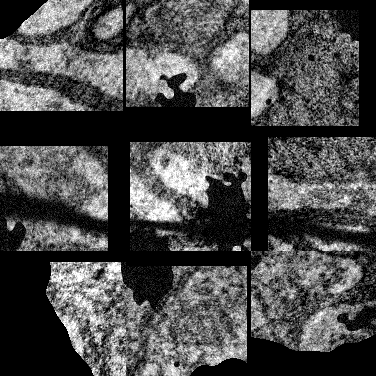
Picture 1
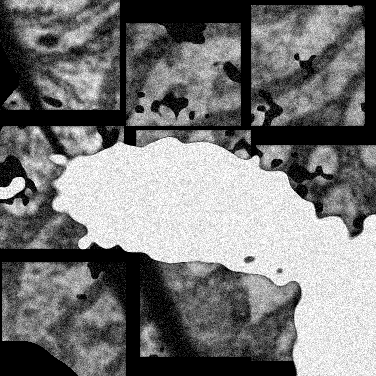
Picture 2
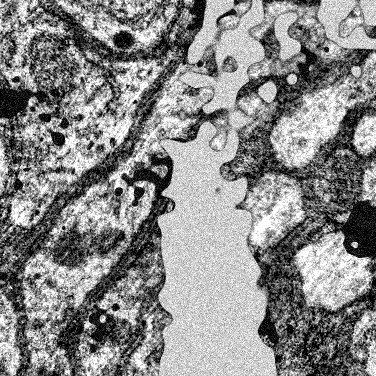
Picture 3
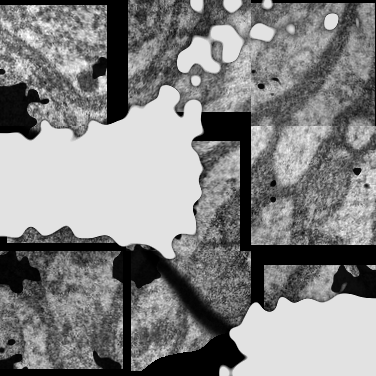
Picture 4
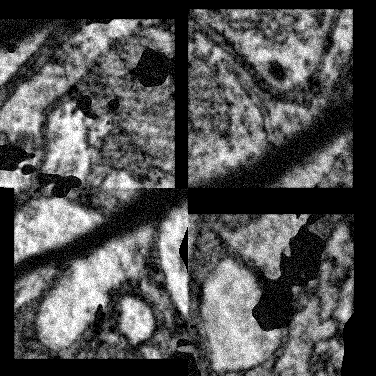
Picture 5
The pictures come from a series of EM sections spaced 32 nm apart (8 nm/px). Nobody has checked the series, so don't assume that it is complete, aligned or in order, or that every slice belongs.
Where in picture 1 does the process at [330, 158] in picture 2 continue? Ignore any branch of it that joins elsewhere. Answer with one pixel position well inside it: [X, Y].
[112, 22]

